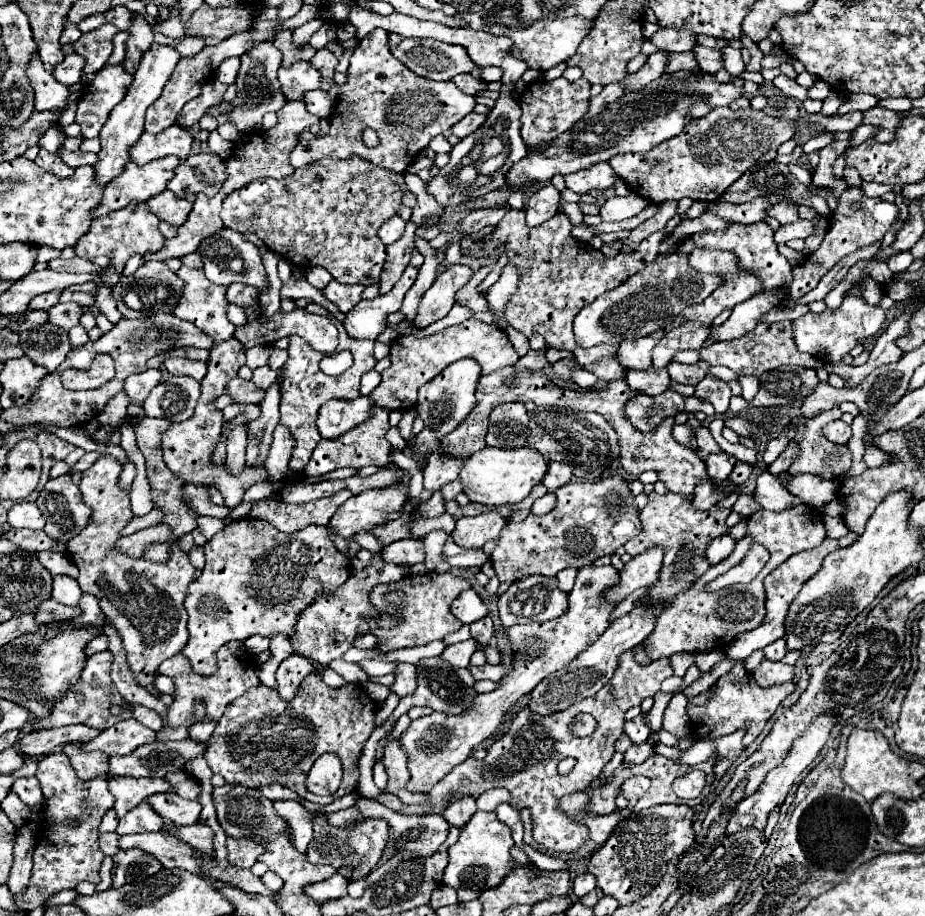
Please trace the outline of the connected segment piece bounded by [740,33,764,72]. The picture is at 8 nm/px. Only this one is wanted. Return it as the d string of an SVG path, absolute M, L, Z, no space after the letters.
M741 34L740 41L743 42L744 47L746 47L751 55L750 63L745 66L746 71L749 72L760 72L761 70L761 60L764 54L759 49L758 45L754 43L747 35Z

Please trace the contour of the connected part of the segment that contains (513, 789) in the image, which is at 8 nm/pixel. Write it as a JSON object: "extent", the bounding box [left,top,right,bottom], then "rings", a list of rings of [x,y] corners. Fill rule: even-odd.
{"extent":[406,651,672,853],"rings":[[[624,651],[620,657],[618,657],[618,667],[614,671],[614,677],[594,695],[594,697],[586,697],[574,705],[570,705],[568,709],[564,711],[556,711],[556,713],[550,713],[550,715],[538,715],[534,713],[528,705],[522,707],[518,711],[518,715],[512,719],[512,725],[510,729],[498,739],[492,743],[492,747],[488,749],[488,757],[478,761],[474,757],[468,757],[464,763],[460,763],[456,769],[452,769],[440,783],[436,783],[428,797],[430,797],[430,805],[428,807],[422,807],[422,805],[408,805],[406,809],[406,815],[422,815],[422,813],[442,813],[444,811],[444,801],[452,795],[452,793],[464,793],[464,795],[472,795],[472,797],[478,797],[482,795],[484,791],[488,789],[496,789],[496,787],[506,787],[512,795],[512,801],[510,805],[516,807],[516,809],[532,809],[532,825],[534,825],[534,841],[538,845],[542,845],[546,851],[556,851],[556,853],[572,853],[572,851],[578,851],[586,839],[588,839],[588,827],[582,823],[582,819],[576,819],[576,817],[570,817],[566,811],[560,811],[558,807],[558,801],[568,795],[568,793],[574,793],[574,791],[582,791],[586,789],[602,771],[602,767],[612,759],[614,755],[614,743],[618,741],[618,737],[622,735],[622,727],[624,727],[624,713],[630,709],[630,707],[636,707],[642,703],[642,699],[646,697],[654,697],[658,691],[660,691],[660,683],[672,675],[672,667],[670,667],[670,661],[668,657],[666,659],[656,659],[648,665],[640,665],[634,657],[634,651]],[[580,713],[590,713],[596,721],[598,721],[598,727],[592,735],[588,737],[574,737],[572,731],[570,731],[570,725],[574,723],[574,717],[580,715]],[[566,757],[574,757],[576,759],[576,767],[568,773],[568,775],[558,775],[556,771],[556,765],[566,759]]]}

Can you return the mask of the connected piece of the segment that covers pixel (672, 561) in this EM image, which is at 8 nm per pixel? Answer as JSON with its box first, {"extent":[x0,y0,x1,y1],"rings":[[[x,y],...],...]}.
{"extent":[624,493,730,611],"rings":[[[650,493],[646,507],[640,511],[642,531],[630,539],[624,547],[626,553],[636,557],[646,549],[660,547],[664,549],[664,561],[658,575],[658,581],[650,587],[646,587],[646,593],[634,603],[634,605],[652,605],[658,611],[666,609],[670,601],[676,597],[676,593],[682,593],[690,587],[694,587],[694,579],[698,579],[708,567],[706,559],[706,547],[712,539],[726,535],[730,529],[726,525],[726,517],[730,515],[730,509],[710,509],[710,511],[698,511],[690,505],[690,495],[678,495],[678,493]]]}

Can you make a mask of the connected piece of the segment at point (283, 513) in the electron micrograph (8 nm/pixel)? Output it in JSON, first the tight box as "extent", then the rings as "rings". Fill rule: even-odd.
{"extent":[248,489,352,533],"rings":[[[342,489],[326,499],[316,499],[300,505],[284,503],[278,499],[262,499],[256,501],[248,513],[252,519],[264,519],[270,521],[278,531],[294,533],[308,525],[328,525],[330,517],[336,513],[340,505],[344,505],[346,499],[352,497],[350,489]]]}

